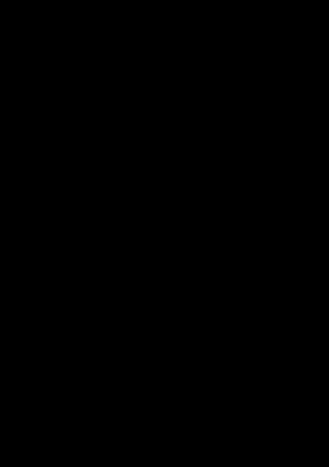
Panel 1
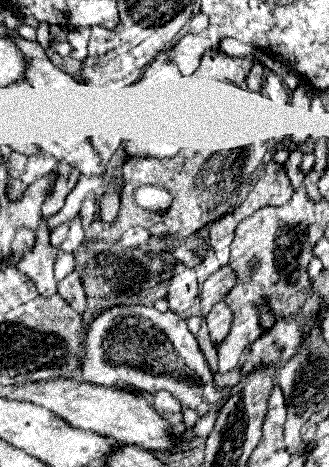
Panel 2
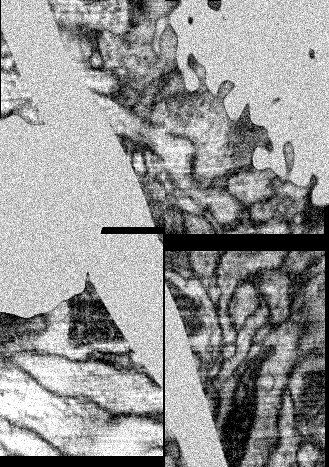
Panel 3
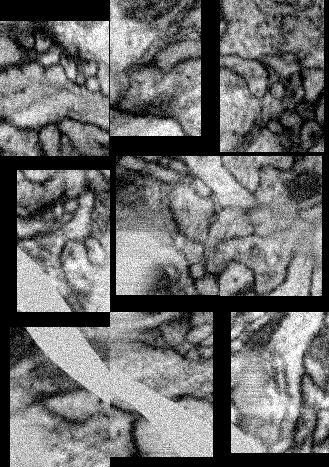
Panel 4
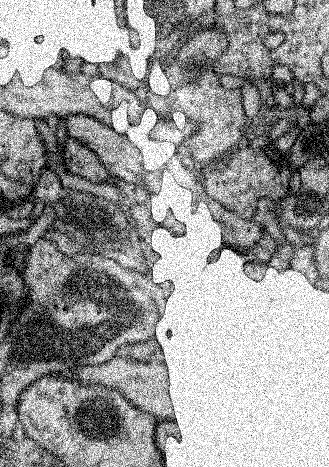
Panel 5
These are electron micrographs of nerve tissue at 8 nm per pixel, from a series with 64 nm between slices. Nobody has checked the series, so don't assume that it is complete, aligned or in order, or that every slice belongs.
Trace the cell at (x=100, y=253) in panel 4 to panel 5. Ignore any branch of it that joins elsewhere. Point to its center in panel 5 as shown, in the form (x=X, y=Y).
(x=66, y=246)

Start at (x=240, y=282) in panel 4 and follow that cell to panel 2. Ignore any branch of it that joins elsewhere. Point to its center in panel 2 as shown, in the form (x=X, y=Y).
(x=220, y=322)

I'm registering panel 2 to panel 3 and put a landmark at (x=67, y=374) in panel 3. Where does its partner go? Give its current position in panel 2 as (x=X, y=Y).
(x=88, y=405)

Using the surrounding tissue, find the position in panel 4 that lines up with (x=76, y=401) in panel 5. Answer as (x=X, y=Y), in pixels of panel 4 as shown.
(x=73, y=428)

